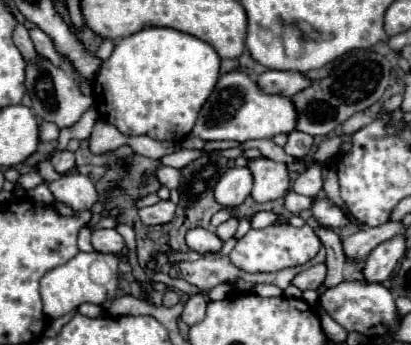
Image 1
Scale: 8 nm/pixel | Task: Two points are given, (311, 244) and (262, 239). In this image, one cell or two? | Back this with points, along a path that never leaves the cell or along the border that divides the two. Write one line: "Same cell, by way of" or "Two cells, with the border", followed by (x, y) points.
Same cell, by way of (287, 242)

